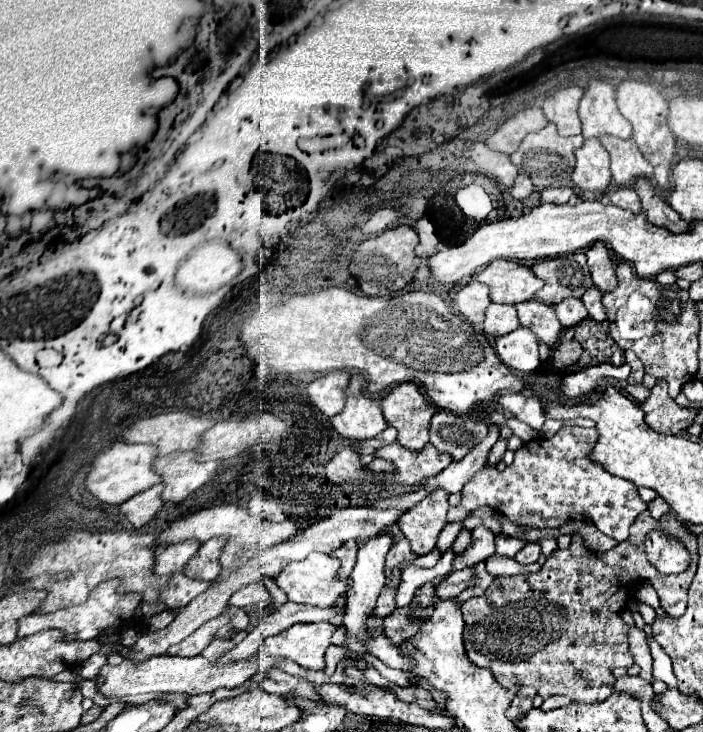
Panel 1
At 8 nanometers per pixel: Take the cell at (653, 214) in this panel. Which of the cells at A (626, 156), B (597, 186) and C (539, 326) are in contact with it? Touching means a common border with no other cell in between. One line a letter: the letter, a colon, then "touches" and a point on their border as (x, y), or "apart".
A: touches (638, 177)
B: apart
C: apart

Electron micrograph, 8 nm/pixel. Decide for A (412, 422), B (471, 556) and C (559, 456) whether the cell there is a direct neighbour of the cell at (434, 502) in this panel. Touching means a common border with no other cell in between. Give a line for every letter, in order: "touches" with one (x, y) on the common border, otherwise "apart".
A: apart
B: apart
C: touches (446, 515)

